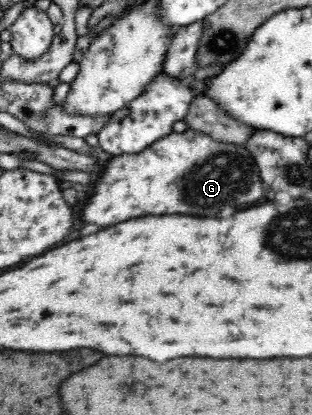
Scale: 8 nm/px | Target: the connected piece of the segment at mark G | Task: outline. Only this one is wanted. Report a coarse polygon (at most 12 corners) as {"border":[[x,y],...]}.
{"border":[[194,129],[113,156],[80,220],[227,218],[264,194],[245,145]]}

